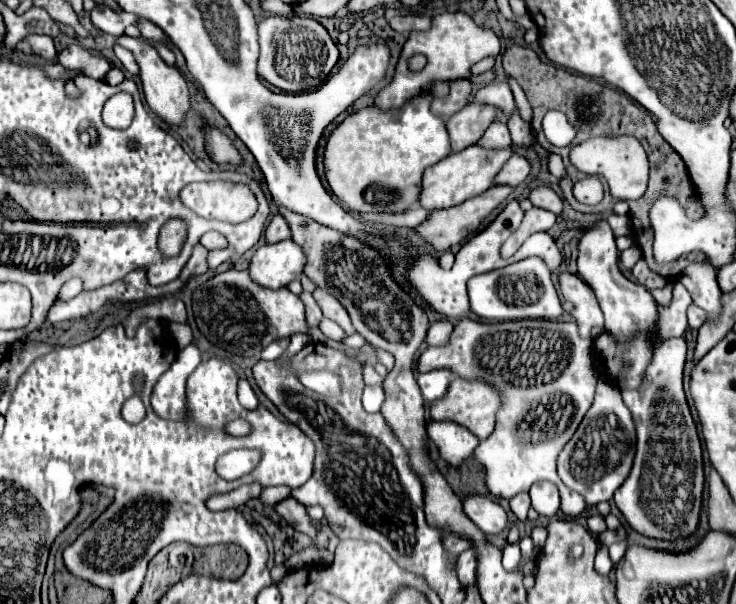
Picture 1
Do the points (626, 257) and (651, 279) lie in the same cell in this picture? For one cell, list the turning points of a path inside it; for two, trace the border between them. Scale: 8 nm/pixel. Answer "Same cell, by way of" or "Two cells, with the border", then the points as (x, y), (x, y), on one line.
Two cells, with the border (629, 273), (631, 269), (638, 263), (638, 260), (642, 257)

